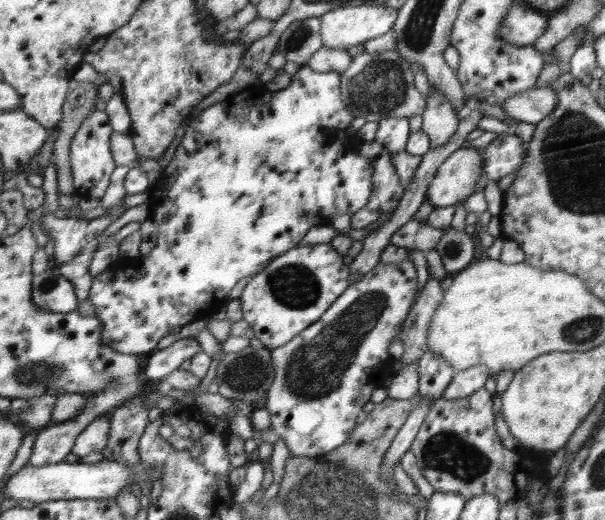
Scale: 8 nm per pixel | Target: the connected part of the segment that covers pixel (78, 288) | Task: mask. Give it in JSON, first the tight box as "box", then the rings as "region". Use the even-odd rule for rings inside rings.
{"box":[59,251,92,304],"region":[[[80,251],[78,256],[65,262],[59,269],[59,275],[67,278],[75,288],[78,304],[82,303],[88,297],[92,286],[92,275],[90,275],[90,264],[92,254]]]}

